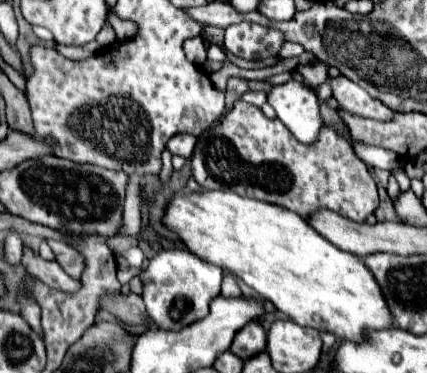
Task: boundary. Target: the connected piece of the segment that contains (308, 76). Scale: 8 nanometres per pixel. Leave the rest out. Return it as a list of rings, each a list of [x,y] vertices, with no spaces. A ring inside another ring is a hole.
[[[324,62],[316,63],[313,66],[308,63],[305,65],[298,65],[296,67],[301,75],[314,88],[326,82],[328,77],[328,68],[329,67]]]

